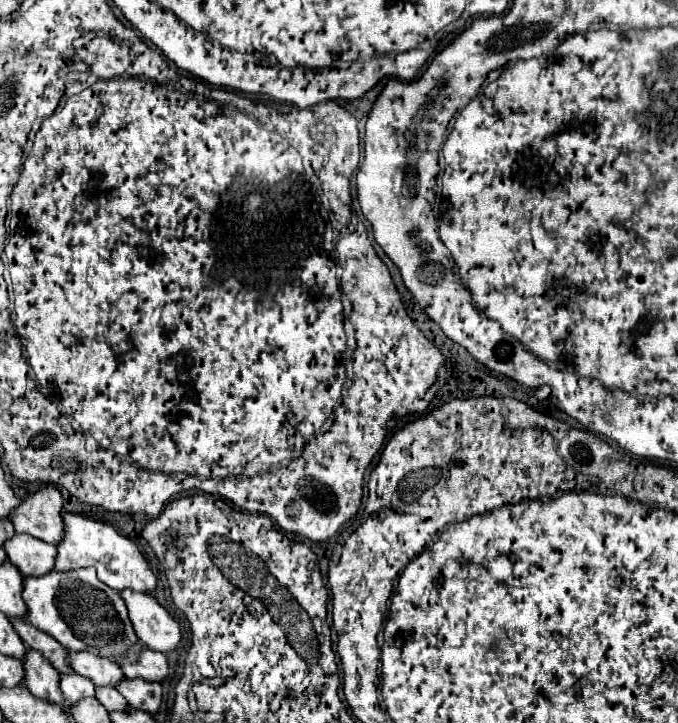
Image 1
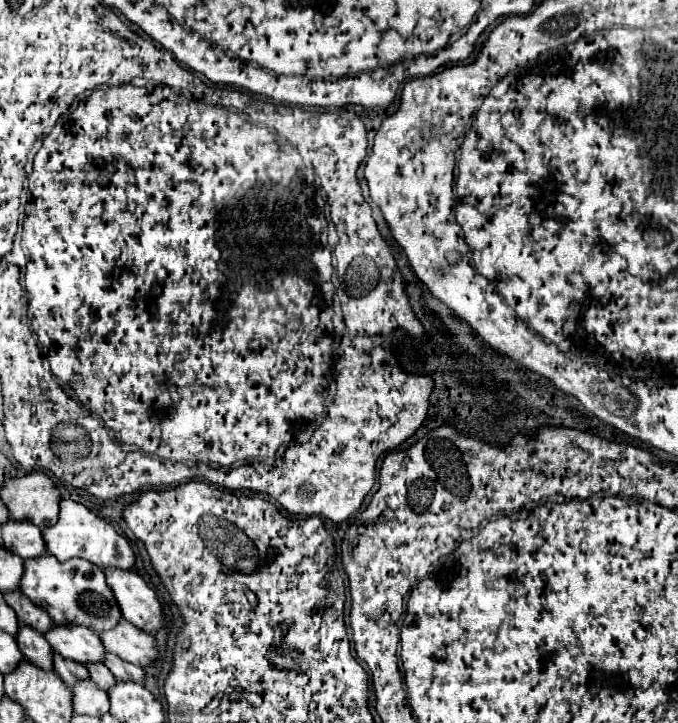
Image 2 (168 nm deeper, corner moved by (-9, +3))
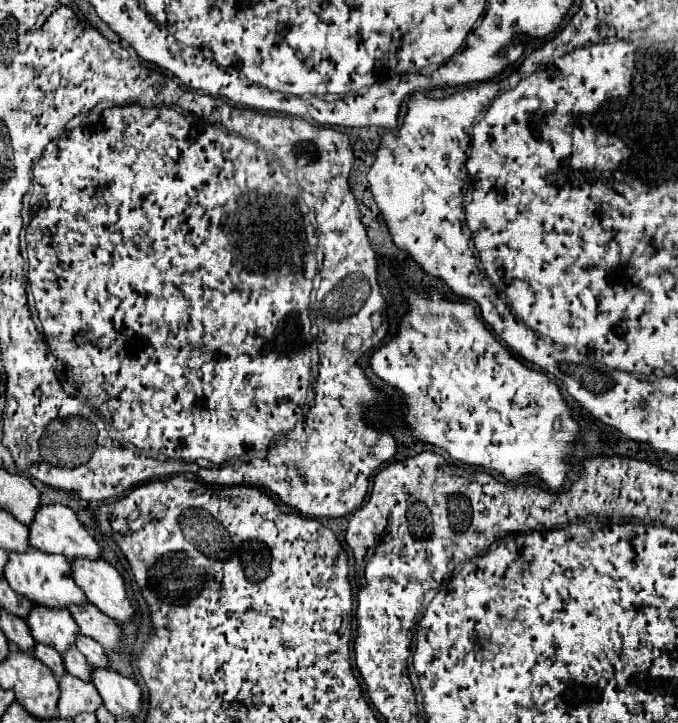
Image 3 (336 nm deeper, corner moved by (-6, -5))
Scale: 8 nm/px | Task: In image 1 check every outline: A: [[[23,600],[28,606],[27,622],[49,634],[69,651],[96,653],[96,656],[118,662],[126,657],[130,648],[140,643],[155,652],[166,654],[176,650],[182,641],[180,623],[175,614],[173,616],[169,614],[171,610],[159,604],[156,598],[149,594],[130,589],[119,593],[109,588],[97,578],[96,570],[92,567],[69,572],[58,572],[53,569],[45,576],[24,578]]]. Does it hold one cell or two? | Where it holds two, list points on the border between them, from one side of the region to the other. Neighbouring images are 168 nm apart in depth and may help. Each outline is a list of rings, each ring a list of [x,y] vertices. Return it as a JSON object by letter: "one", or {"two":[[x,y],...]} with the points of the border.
{"A":{"two":[[120,593],[128,611],[128,617],[140,642]]}}

